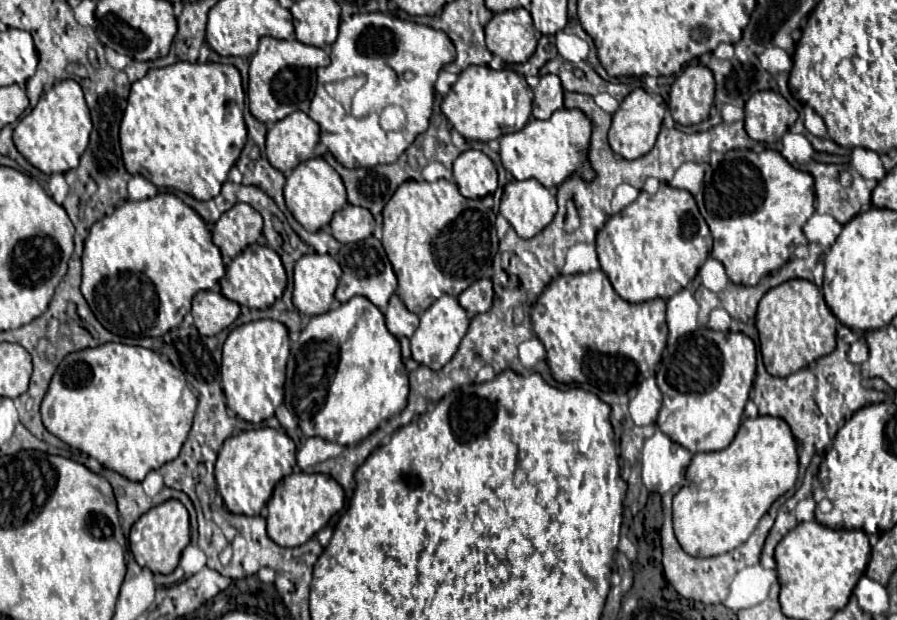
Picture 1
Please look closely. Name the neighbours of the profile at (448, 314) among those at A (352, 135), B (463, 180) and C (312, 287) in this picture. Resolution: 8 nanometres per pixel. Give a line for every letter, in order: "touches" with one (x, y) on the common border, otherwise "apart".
A: apart
B: apart
C: apart

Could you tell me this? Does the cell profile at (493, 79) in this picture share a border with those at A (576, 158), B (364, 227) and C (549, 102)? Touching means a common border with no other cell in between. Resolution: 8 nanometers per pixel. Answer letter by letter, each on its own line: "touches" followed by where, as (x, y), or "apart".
A: touches (516, 131)
B: apart
C: touches (532, 102)

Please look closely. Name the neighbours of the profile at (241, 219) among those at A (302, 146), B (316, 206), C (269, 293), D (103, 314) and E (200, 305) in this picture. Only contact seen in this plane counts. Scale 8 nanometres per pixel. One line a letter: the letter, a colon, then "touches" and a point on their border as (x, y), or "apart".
A: apart
B: apart
C: touches (244, 249)
D: touches (214, 243)
E: apart

